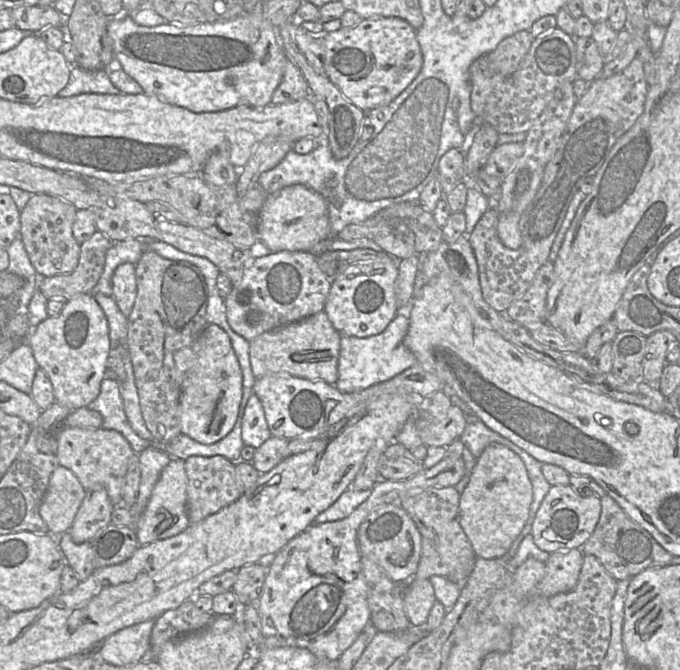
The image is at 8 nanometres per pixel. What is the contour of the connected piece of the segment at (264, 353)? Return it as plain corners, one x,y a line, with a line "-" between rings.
325,312
264,332
249,344
249,360
255,378
294,376
334,385
338,379
340,333

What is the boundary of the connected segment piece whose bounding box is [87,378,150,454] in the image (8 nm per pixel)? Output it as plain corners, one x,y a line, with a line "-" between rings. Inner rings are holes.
104,378
98,396
87,407
101,414
101,428
115,430
122,434
135,454
150,445
150,442
140,438
132,430
124,412
119,383
116,379

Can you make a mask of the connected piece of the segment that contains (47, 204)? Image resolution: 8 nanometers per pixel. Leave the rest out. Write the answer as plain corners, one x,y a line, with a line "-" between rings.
33,194
20,212
20,238
39,277
69,274
77,267
80,244
72,233
76,213
72,204
46,194

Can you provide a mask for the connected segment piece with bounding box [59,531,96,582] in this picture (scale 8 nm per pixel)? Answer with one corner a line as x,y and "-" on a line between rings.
68,531
60,535
59,547
80,582
85,581
96,569
90,542
75,543

